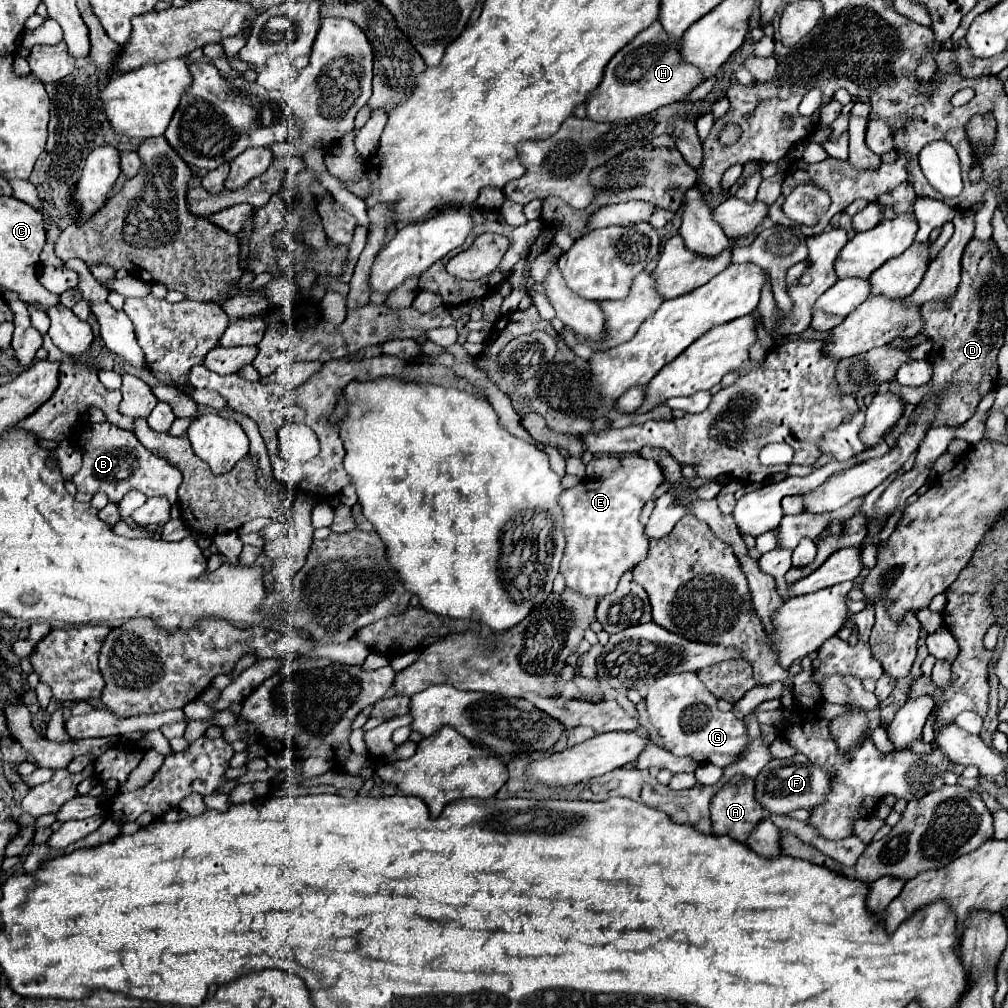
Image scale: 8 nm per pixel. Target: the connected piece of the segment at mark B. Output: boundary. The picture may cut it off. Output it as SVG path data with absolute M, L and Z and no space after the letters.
M85 423L77 433L77 443L83 453L81 469L71 477L77 491L81 493L107 493L111 503L119 503L131 489L145 493L147 497L165 497L169 503L177 501L177 489L181 475L165 459L159 459L147 451L133 433L123 431L107 423Z

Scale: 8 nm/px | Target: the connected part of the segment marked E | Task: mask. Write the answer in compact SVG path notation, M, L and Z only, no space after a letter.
M629 453L621 457L621 463L611 477L585 479L559 495L563 533L567 541L565 555L561 559L561 573L571 591L585 597L597 597L597 601L601 601L617 589L623 573L647 559L649 539L639 515L663 481L665 477L657 461L653 463L639 453Z

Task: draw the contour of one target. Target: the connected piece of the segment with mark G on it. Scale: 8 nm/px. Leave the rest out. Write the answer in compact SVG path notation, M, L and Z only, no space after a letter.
M679 673L679 675L665 675L653 681L649 693L645 697L647 713L651 725L657 729L661 737L661 747L671 751L677 757L695 757L699 763L713 763L717 767L727 767L733 763L747 747L747 733L743 721L739 721L733 713L721 713L717 709L718 699L699 681L697 673Z

